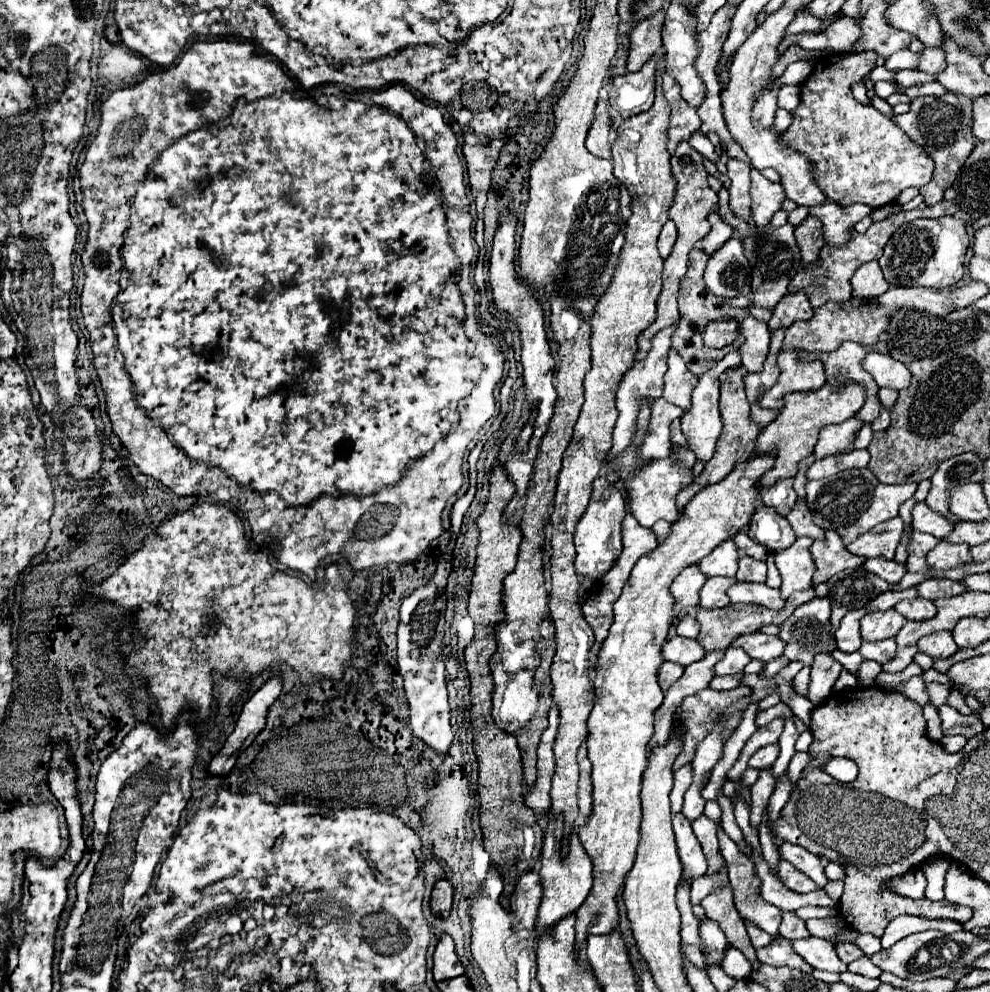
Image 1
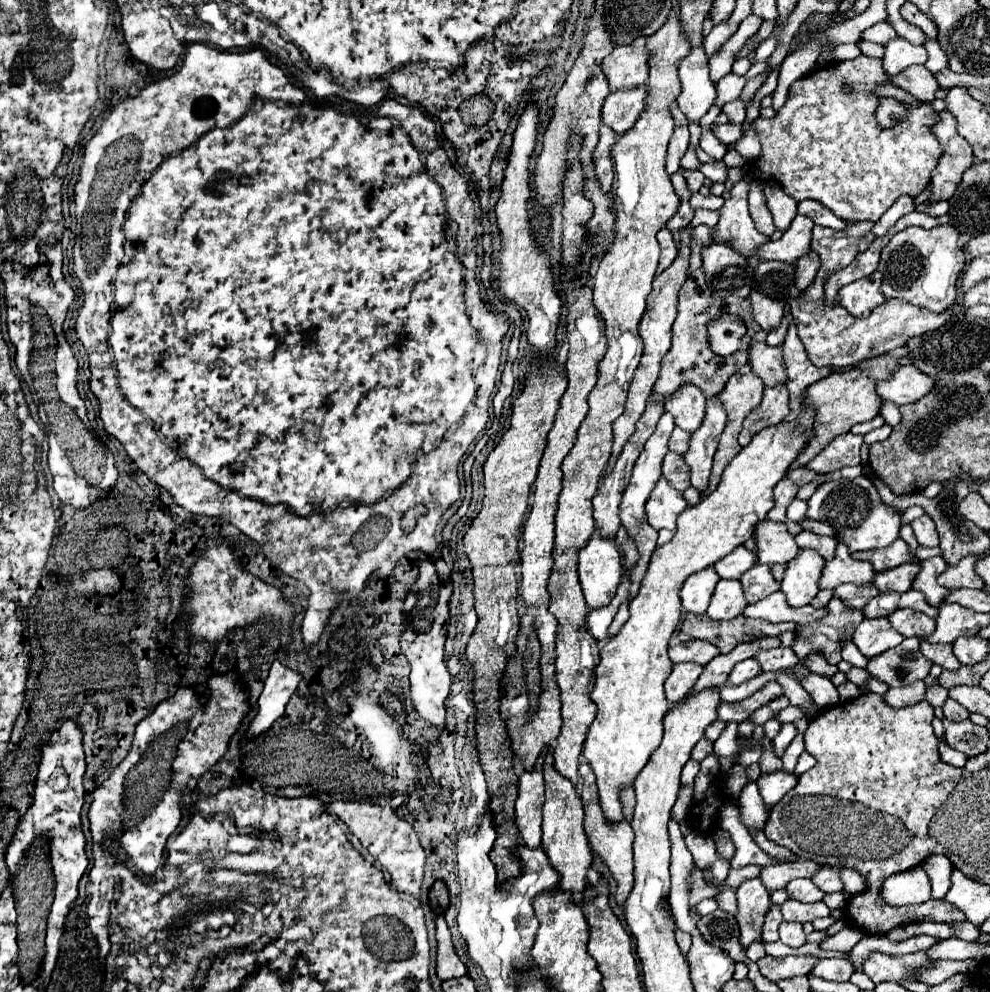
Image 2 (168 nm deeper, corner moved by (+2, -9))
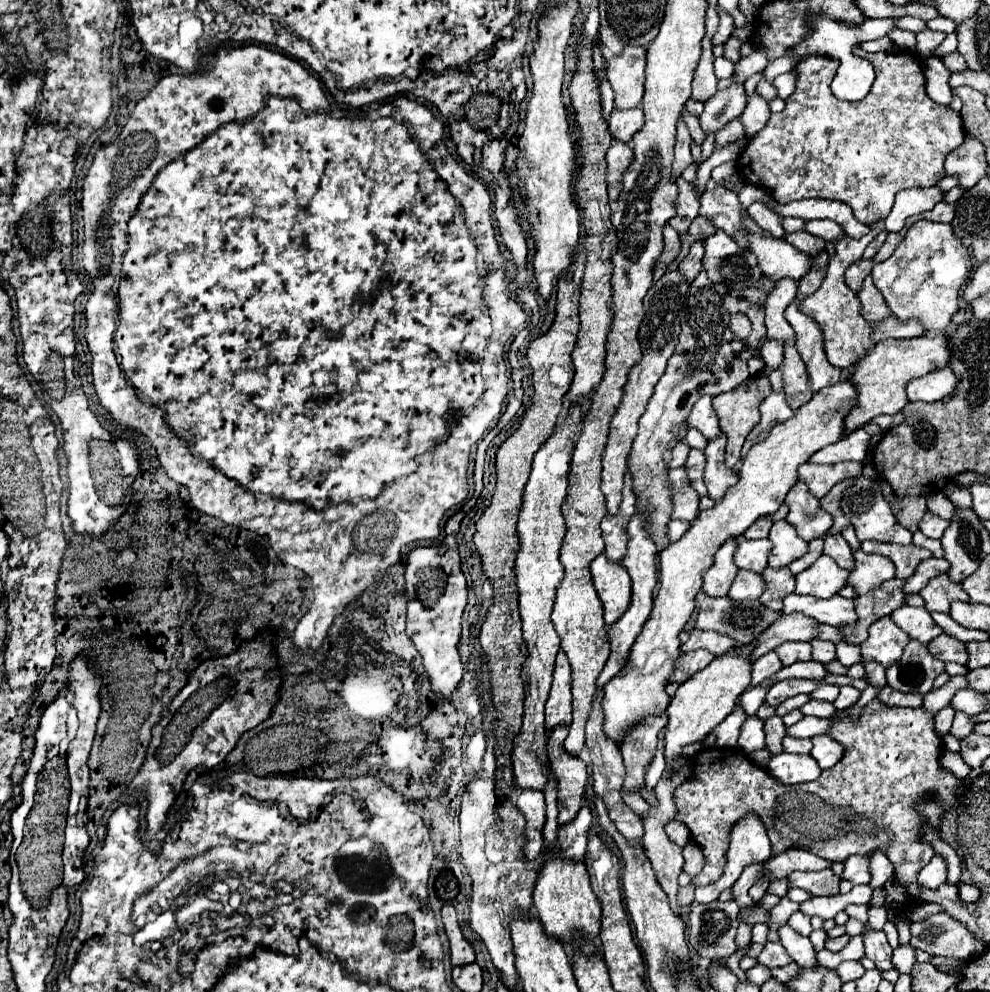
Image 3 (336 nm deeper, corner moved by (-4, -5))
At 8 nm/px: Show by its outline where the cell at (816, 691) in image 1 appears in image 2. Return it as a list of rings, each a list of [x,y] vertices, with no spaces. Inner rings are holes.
[[[809,654],[807,660],[803,660],[803,666],[807,666],[811,672],[821,674],[821,676],[833,676],[837,672],[837,666],[829,664],[823,654]]]

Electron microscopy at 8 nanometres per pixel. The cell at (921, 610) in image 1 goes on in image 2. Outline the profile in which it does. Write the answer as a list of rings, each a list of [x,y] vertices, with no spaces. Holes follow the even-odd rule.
[[[895,610],[893,614],[887,616],[891,626],[903,634],[905,638],[907,636],[917,636],[917,638],[925,638],[929,634],[935,632],[935,620],[931,620],[927,614],[923,612],[917,612],[917,610]]]

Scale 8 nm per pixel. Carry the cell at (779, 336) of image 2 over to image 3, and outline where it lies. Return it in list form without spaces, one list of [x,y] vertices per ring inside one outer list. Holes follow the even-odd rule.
[[[769,340],[761,348],[761,358],[769,366],[769,370],[775,370],[781,366],[781,350],[783,350],[783,342],[779,342],[779,340]]]

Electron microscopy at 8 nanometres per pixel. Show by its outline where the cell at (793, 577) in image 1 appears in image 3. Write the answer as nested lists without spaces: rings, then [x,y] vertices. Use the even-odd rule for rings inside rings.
[[[823,554],[817,558],[815,564],[811,564],[807,570],[803,570],[795,576],[795,580],[797,580],[795,592],[809,594],[815,598],[829,598],[839,588],[845,586],[847,576],[849,576],[849,572],[845,568],[837,566],[837,562],[833,558]]]

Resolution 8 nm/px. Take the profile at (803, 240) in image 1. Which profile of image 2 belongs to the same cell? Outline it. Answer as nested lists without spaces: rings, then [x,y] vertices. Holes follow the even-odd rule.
[[[803,256],[803,258],[799,258],[797,274],[795,274],[797,290],[805,290],[813,282],[817,270],[819,270],[819,258],[817,256]]]

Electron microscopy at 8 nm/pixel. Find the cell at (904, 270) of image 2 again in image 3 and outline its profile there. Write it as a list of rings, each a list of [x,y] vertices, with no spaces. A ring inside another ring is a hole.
[[[919,220],[907,230],[891,258],[873,268],[873,282],[899,320],[917,318],[927,326],[927,330],[945,330],[953,314],[959,310],[959,290],[967,282],[969,274],[969,250],[955,236],[951,224]]]

